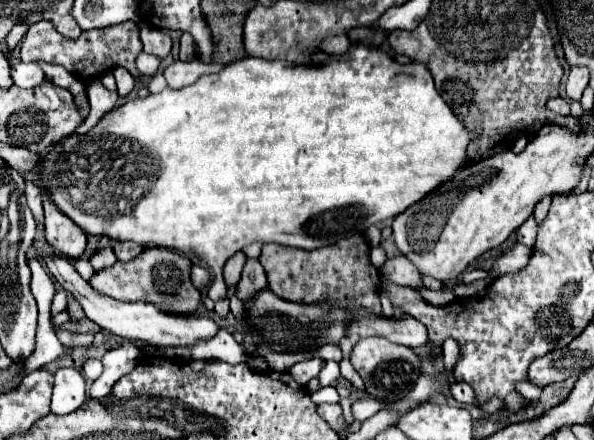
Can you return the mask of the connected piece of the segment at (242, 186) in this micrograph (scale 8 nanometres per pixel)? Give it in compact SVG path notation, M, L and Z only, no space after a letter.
M353 43L348 54L333 55L328 62L321 64L293 65L287 61L245 57L227 65L221 73L199 77L193 85L187 85L183 89L167 87L155 95L149 93L147 97L133 97L125 105L105 113L105 117L101 117L101 121L97 121L97 125L85 135L71 133L63 141L53 143L49 153L39 157L33 169L33 183L41 189L41 195L47 195L63 215L67 215L89 235L109 237L115 241L133 241L139 245L157 245L181 251L185 255L195 255L215 271L215 279L209 286L207 296L216 302L227 297L228 287L223 281L223 265L233 253L241 251L243 247L251 243L277 243L313 251L325 245L333 245L339 239L363 233L377 221L403 213L403 209L419 201L443 181L451 179L453 173L465 165L465 149L473 135L461 125L449 105L441 99L433 85L431 73L423 65L413 65L413 75L409 71L409 67L399 63L395 69L395 61L387 53L369 49L363 43Z

